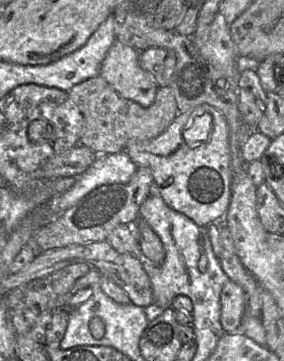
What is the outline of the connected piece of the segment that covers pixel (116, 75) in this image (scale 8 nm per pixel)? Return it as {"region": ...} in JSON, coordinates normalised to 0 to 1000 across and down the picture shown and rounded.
{"region":[[[408,108],[356,177],[349,211],[426,269],[521,296],[542,283],[560,238],[532,205],[496,188],[489,150],[475,133]]]}

